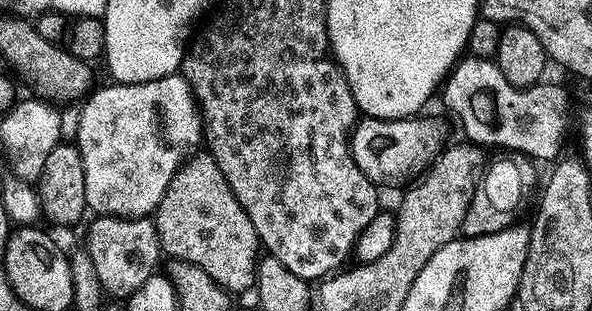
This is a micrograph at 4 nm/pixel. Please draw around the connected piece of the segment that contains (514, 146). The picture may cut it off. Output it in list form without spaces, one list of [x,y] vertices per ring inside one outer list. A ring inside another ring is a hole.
[[[466,56],[457,63],[457,66],[449,75],[447,82],[441,89],[440,101],[442,100],[443,106],[448,111],[454,112],[458,116],[466,134],[465,139],[469,143],[481,148],[506,148],[520,152],[528,156],[527,159],[537,163],[552,161],[552,163],[555,163],[563,155],[562,150],[568,132],[570,98],[562,87],[548,83],[544,82],[528,89],[516,88],[506,80],[495,61]],[[482,92],[491,92],[496,114],[489,108],[490,104],[486,97],[479,98]]]

